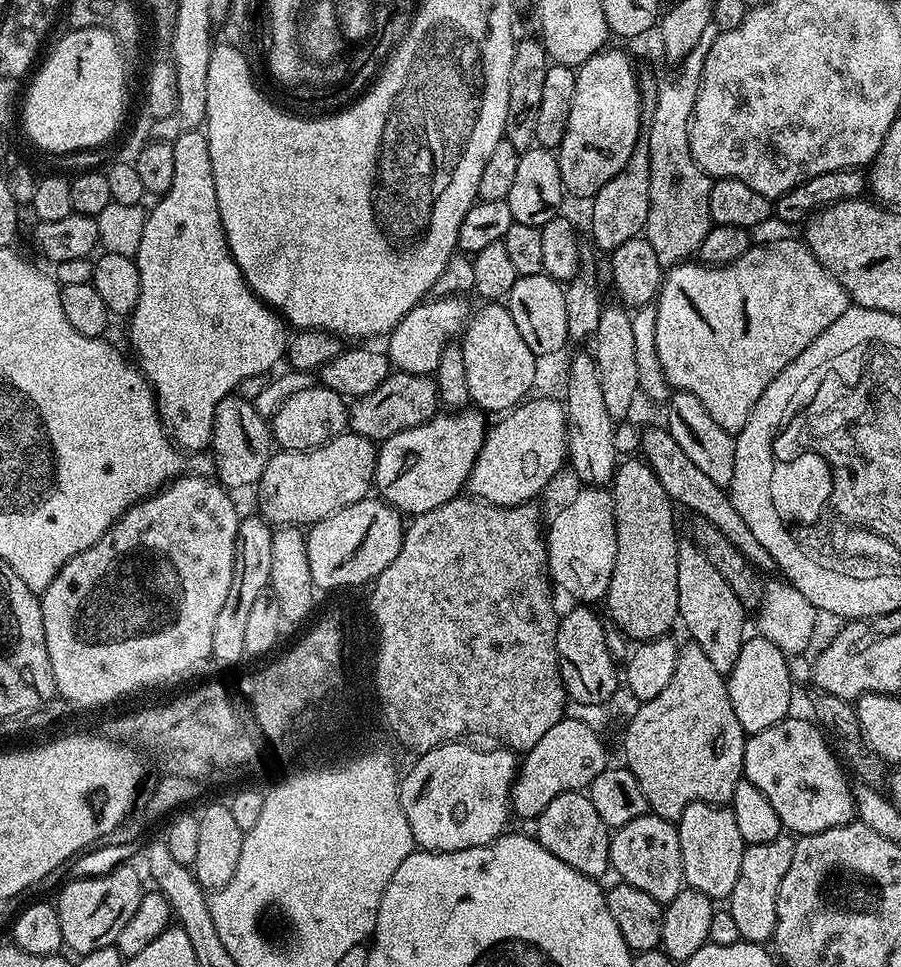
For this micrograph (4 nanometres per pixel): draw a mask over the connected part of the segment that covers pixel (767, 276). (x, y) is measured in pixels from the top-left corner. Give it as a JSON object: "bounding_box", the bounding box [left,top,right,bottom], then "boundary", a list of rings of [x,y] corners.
{"bounding_box":[654,239,850,434],"boundary":[[[803,239],[759,244],[729,264],[709,266],[703,262],[685,262],[669,267],[663,273],[654,301],[654,346],[658,346],[658,362],[669,385],[694,394],[694,398],[710,410],[710,418],[714,418],[722,430],[733,434],[746,426],[758,398],[762,398],[762,390],[766,390],[826,326],[834,326],[850,307],[846,289],[824,269]]]}

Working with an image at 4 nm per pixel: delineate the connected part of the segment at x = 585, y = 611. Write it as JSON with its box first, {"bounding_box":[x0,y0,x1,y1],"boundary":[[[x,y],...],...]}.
{"bounding_box":[556,606,622,703],"boundary":[[[572,606],[568,613],[559,617],[556,625],[556,654],[560,661],[560,677],[564,683],[564,691],[567,699],[577,700],[582,703],[604,703],[616,688],[622,684],[621,677],[618,675],[618,664],[612,661],[612,652],[608,649],[608,636],[604,633],[605,621],[595,616],[593,610],[588,606]]]}

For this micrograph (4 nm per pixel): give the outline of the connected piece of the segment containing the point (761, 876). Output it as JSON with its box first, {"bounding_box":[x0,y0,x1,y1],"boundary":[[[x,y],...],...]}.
{"bounding_box":[726,834,796,944],"boundary":[[[788,834],[774,838],[774,842],[758,842],[745,847],[738,882],[734,882],[734,890],[726,900],[728,912],[734,914],[741,941],[764,944],[772,940],[778,914],[778,890],[782,878],[786,878],[786,870],[790,870],[790,862],[794,862],[795,849],[796,840]]]}

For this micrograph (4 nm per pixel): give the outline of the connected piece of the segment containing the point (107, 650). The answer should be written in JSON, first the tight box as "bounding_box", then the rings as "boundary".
{"bounding_box":[40,475,241,708],"boundary":[[[181,475],[167,483],[159,492],[144,497],[137,504],[132,504],[114,521],[82,554],[70,558],[62,570],[50,582],[50,586],[40,596],[42,610],[42,626],[46,634],[46,650],[50,654],[50,666],[54,674],[56,691],[69,705],[80,708],[100,708],[103,704],[112,704],[131,692],[140,692],[143,688],[152,688],[155,684],[164,684],[167,680],[176,680],[187,672],[192,672],[205,659],[212,655],[214,646],[214,625],[218,614],[226,603],[226,594],[230,591],[230,578],[234,578],[234,550],[236,549],[236,535],[240,525],[241,513],[236,513],[236,504],[229,493],[215,479],[203,480],[200,476]]]}

